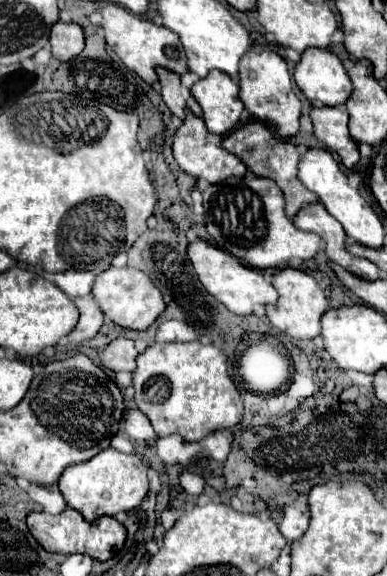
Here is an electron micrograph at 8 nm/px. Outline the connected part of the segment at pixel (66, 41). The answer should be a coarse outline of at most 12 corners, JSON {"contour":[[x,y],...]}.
{"contour":[[57,22],[49,36],[53,56],[71,60],[83,50],[79,24]]}

